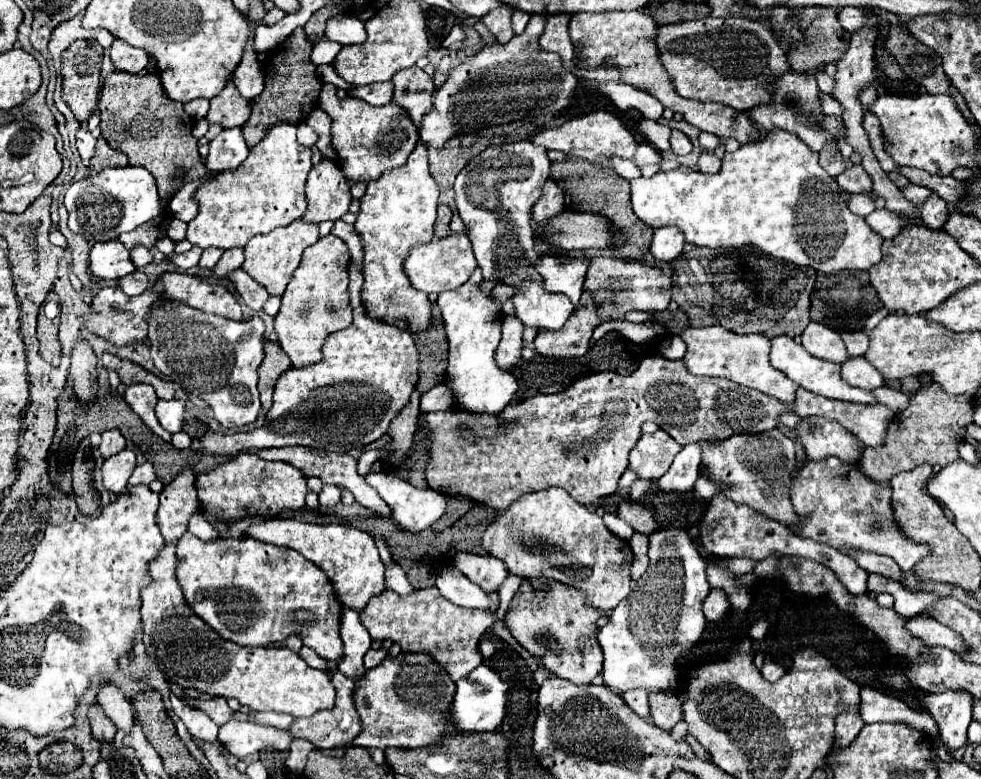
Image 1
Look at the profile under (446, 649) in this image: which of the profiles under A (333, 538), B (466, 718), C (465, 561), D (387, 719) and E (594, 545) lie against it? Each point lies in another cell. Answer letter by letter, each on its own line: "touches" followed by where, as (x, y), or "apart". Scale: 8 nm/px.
A: touches (371, 598)
B: touches (468, 674)
C: touches (502, 582)
D: touches (434, 660)
E: touches (517, 575)

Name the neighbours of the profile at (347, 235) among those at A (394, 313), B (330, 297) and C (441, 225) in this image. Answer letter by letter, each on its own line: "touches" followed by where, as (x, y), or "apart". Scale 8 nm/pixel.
A: touches (361, 246)
B: touches (344, 242)
C: apart

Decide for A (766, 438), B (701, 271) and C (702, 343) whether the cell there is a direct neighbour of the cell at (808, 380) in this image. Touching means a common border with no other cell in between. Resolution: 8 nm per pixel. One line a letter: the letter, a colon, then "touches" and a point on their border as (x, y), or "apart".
A: apart
B: touches (786, 336)
C: touches (777, 368)

